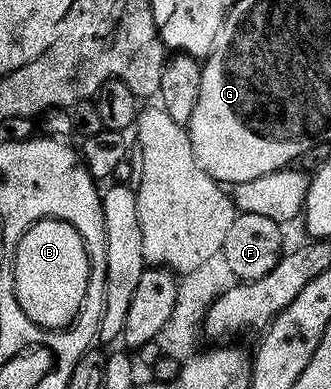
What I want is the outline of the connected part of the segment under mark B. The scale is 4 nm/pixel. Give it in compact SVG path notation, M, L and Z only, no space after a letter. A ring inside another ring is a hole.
M70 219L50 221L50 225L40 223L32 233L28 233L26 241L20 249L18 259L18 293L22 301L22 309L28 311L28 315L48 325L52 338L57 338L65 331L71 330L74 324L80 324L82 315L85 314L86 302L92 298L91 284L94 281L94 272L97 270L96 255L89 244L84 242L85 235L77 223L71 223Z

